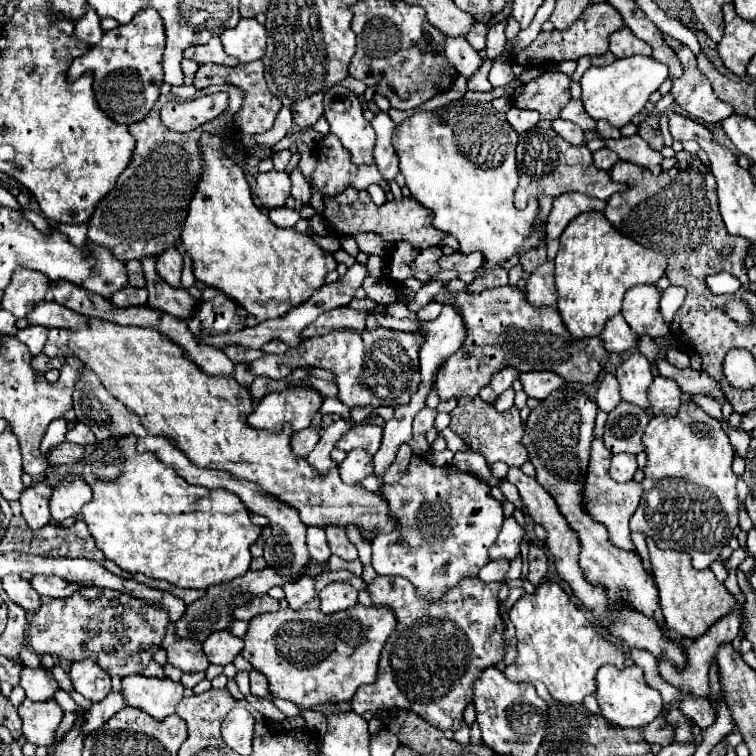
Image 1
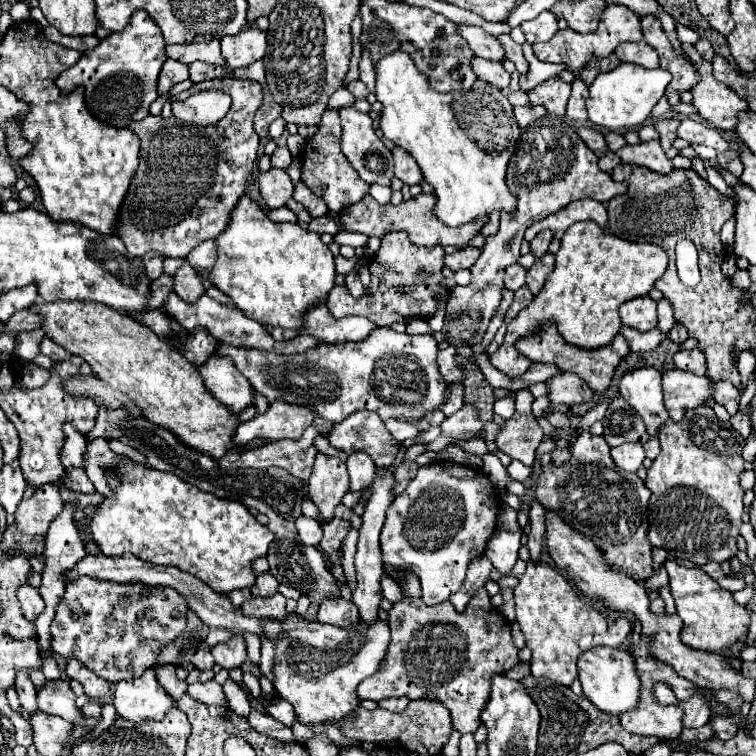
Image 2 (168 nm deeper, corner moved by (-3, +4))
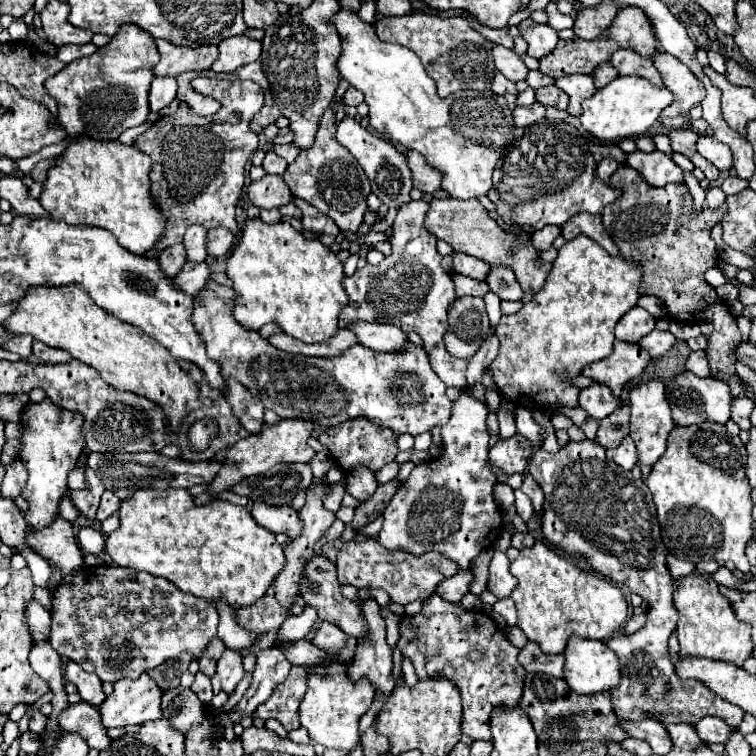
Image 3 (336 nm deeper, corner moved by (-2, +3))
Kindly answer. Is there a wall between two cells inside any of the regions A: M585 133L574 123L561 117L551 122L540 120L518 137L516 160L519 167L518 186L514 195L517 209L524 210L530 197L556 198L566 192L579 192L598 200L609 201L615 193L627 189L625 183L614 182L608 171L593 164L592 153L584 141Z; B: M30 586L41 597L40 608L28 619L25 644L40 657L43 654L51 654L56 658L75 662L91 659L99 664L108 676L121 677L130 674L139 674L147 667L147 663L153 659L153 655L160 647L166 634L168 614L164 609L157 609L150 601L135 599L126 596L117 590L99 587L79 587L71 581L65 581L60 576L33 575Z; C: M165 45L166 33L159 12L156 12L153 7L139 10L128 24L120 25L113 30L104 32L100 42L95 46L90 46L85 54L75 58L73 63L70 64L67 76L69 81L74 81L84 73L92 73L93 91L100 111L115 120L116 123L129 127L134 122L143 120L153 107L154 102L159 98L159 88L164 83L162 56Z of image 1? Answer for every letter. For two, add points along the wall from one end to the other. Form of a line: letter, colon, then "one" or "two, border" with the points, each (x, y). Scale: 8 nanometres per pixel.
A: two, border (551, 122), (552, 128), (566, 141), (575, 145), (584, 144)
B: two, border (79, 587), (70, 595), (57, 598), (41, 597)
C: one

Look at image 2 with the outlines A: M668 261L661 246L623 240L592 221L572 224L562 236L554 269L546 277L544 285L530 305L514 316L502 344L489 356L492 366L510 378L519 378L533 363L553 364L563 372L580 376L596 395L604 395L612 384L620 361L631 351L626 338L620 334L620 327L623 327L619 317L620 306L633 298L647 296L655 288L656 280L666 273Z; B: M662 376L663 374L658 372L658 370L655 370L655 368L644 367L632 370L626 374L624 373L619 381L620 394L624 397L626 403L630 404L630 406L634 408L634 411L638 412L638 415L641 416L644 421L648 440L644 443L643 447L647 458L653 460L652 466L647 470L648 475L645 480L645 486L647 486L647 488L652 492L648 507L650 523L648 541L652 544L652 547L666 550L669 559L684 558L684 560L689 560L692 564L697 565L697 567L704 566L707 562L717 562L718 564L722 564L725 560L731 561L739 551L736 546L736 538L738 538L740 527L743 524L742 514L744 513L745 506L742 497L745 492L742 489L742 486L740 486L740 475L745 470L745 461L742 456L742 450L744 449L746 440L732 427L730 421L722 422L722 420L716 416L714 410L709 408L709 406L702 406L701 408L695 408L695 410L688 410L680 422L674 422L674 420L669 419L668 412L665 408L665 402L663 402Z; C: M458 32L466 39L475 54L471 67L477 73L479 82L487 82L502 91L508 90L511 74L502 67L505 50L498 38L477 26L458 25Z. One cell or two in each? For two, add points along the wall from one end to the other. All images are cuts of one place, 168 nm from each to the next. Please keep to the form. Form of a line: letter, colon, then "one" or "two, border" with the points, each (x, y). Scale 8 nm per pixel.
A: two, border (619, 333), (608, 345), (583, 349), (567, 343), (549, 322), (516, 344), (532, 363)
B: two, border (669, 419), (658, 431), (660, 450), (653, 461)
C: two, border (475, 56), (477, 55), (500, 63)

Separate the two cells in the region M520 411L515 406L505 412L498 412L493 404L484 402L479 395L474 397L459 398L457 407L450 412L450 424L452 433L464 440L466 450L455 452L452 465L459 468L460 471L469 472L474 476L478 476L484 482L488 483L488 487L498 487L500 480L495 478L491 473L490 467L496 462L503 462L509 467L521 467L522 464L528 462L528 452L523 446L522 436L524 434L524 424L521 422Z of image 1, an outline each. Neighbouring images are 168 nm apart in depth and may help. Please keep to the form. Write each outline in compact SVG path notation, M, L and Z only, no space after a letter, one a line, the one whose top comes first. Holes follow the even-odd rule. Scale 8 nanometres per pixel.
M474 395L458 399L457 407L450 412L449 427L464 443L471 445L473 450L484 456L488 467L496 462L503 462L509 467L521 467L528 462L528 452L522 443L524 424L519 413L515 406L505 412L498 412L493 404L484 402L479 395Z
M465 443L465 447L466 450L454 453L452 465L459 468L460 471L478 476L479 479L488 483L488 487L498 487L500 480L493 476L484 456L480 455L480 452L473 450L469 444Z

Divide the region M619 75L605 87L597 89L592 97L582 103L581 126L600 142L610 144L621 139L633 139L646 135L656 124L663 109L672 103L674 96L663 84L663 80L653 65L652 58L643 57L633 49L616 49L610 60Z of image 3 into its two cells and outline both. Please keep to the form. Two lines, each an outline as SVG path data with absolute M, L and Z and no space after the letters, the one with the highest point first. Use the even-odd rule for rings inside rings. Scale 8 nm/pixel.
M616 49L610 62L619 75L636 75L647 79L653 85L663 85L659 70L653 65L652 58L643 57L633 49Z
M618 75L605 87L597 89L592 97L583 101L581 126L600 142L612 144L621 139L636 140L646 135L650 127L659 121L661 112L673 99L673 93L664 84L653 85L647 79L636 75Z

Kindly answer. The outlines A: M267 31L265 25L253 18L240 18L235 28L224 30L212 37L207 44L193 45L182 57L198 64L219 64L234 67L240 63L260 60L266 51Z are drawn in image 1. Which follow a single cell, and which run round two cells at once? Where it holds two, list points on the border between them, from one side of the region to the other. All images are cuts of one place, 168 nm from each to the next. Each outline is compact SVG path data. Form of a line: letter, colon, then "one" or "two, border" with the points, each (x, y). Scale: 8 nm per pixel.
A: two, border (220, 35), (224, 51), (227, 54), (233, 55), (240, 62)

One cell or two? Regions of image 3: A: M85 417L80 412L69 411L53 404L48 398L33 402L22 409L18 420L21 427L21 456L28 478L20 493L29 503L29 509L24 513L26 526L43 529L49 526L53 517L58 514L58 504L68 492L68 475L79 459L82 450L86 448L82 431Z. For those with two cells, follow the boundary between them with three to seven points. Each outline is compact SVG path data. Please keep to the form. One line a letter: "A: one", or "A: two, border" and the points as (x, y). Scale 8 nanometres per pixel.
A: one

